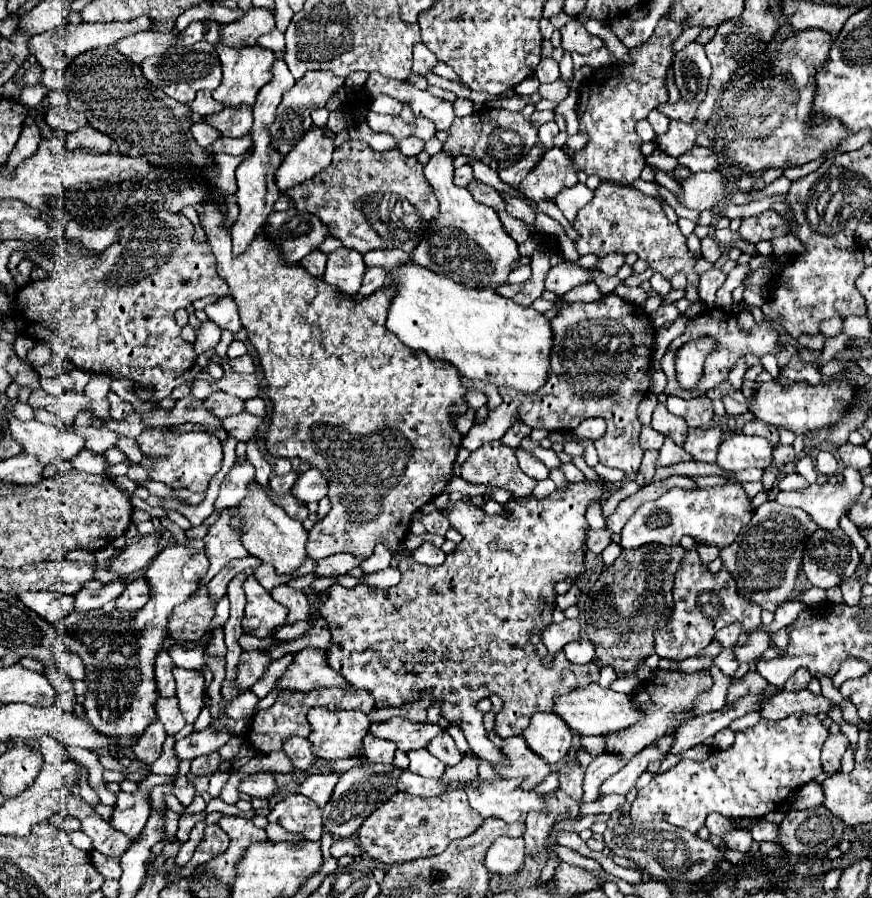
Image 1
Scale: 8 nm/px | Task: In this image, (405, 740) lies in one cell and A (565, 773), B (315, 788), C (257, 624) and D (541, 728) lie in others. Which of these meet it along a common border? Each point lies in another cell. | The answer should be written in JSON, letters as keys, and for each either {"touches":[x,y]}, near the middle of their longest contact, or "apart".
{"A":"apart","B":"apart","C":"apart","D":"apart"}

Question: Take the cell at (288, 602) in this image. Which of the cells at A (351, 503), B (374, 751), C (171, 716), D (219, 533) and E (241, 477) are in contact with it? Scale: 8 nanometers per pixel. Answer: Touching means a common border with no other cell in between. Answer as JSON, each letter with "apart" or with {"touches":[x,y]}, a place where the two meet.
{"A":"apart","B":"apart","C":"apart","D":"apart","E":"apart"}

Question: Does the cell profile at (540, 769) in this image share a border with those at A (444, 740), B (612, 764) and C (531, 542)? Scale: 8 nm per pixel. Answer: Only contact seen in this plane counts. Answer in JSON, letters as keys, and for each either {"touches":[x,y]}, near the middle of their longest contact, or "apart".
{"A":"apart","B":"apart","C":{"touches":[502,756]}}

